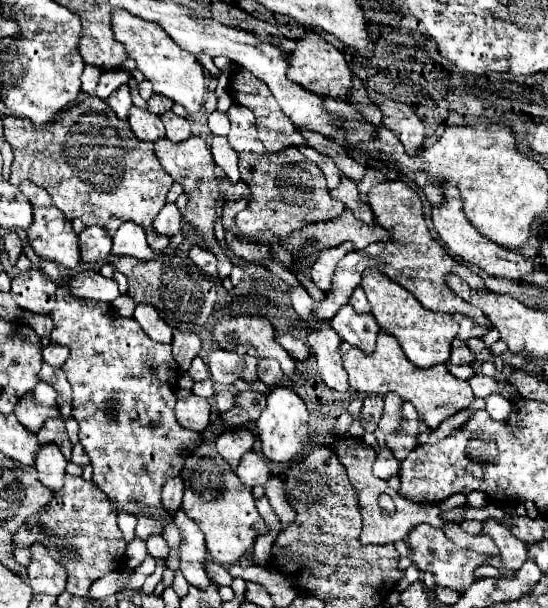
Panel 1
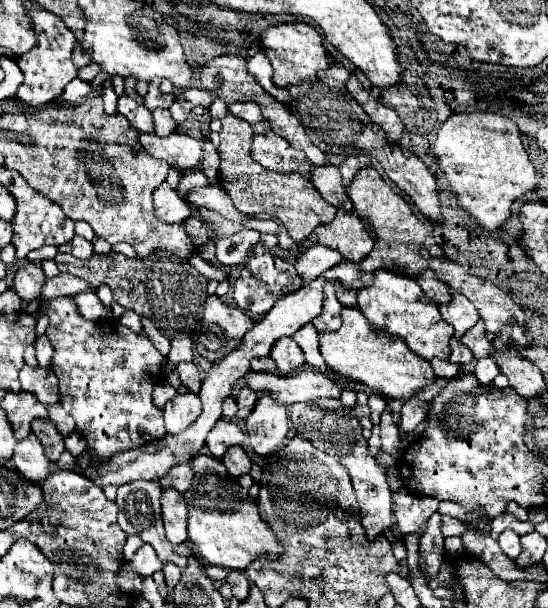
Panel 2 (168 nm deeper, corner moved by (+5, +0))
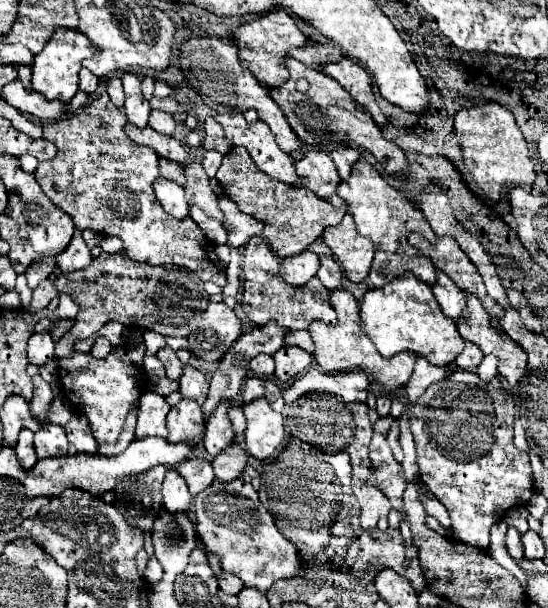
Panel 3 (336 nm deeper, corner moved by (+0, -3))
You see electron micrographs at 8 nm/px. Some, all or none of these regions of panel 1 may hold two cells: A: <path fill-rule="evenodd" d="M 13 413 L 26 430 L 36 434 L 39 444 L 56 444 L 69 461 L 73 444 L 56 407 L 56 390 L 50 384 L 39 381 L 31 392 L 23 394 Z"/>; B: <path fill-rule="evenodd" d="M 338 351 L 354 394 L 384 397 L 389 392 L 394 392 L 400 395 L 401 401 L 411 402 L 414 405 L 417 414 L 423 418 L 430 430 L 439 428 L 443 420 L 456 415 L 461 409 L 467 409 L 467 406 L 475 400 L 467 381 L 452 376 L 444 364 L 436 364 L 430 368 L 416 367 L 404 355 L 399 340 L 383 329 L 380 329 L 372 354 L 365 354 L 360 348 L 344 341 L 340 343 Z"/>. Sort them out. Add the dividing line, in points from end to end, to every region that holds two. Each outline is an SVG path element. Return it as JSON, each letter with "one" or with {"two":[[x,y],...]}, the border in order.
{"A":{"two":[[61,417],[47,419],[37,430],[36,434]]},"B":"one"}

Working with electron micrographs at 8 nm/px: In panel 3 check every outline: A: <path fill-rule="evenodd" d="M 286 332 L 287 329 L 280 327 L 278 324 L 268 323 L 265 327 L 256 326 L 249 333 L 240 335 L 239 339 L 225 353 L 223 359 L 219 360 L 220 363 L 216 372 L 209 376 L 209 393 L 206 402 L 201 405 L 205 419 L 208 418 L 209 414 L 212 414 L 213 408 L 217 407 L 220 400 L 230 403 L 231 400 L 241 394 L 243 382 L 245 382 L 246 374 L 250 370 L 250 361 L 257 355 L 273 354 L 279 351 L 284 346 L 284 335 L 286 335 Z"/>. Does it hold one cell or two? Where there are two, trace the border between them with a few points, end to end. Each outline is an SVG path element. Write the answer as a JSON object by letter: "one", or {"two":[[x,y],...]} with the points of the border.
{"A":"one"}

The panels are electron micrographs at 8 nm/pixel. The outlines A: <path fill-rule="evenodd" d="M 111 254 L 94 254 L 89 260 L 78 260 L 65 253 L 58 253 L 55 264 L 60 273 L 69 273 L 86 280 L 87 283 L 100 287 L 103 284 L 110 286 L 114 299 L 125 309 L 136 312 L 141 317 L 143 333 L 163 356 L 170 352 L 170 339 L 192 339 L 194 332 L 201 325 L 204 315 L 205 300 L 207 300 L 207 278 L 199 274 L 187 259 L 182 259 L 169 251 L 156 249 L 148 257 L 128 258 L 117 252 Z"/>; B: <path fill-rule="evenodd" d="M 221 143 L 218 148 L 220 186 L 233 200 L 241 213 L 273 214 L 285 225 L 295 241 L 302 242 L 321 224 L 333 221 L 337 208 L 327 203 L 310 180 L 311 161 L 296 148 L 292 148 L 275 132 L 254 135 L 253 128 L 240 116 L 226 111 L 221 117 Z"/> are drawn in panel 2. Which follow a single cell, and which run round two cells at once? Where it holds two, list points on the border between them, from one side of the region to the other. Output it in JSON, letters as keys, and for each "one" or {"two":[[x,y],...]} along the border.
{"A":{"two":[[141,317],[143,315],[147,317],[169,339]]},"B":{"two":[[254,135],[250,145],[250,153],[255,160],[268,170],[295,170],[309,178]]}}

